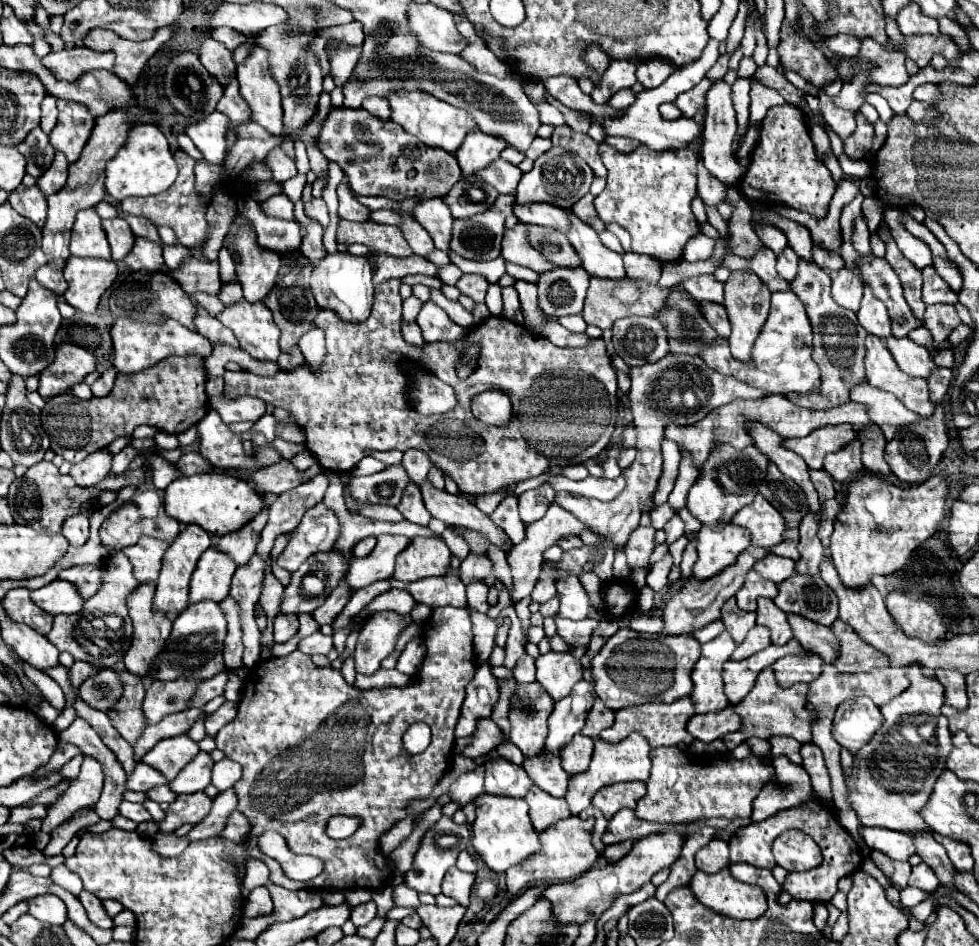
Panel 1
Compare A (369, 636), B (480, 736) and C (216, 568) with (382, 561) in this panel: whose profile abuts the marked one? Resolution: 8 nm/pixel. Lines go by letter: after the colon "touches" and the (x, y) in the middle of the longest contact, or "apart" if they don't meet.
A: apart
B: apart
C: apart

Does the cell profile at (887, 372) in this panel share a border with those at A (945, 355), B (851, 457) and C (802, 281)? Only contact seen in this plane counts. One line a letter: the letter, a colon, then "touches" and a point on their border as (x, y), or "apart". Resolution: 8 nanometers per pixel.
A: apart
B: apart
C: touches (865, 357)

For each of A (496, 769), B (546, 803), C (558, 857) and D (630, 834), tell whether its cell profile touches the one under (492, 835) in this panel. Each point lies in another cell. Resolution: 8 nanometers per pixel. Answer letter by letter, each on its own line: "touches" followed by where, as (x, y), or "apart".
A: touches (504, 795)
B: touches (529, 816)
C: touches (528, 856)
D: apart

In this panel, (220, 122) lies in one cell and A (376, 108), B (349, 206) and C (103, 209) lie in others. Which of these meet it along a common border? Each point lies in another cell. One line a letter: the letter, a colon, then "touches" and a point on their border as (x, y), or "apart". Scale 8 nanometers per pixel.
A: apart
B: apart
C: apart

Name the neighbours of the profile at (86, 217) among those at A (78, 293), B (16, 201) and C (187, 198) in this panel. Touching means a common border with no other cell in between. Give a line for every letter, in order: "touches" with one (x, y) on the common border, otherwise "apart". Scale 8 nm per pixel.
A: touches (90, 258)
B: apart
C: apart

